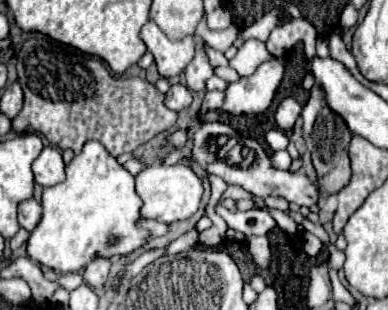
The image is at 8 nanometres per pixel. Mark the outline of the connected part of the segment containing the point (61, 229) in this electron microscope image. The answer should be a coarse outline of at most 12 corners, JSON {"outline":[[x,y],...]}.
{"outline":[[99,140],[43,190],[29,258],[79,272],[145,246],[135,178]]}

